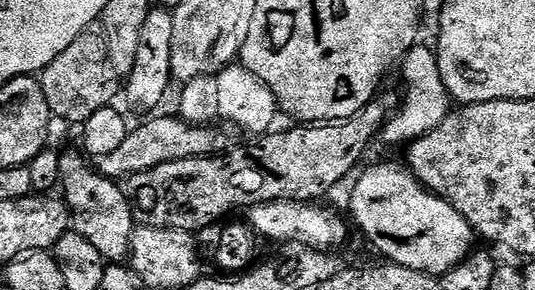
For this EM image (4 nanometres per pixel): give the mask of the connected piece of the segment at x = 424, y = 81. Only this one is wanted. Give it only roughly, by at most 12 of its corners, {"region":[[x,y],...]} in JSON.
{"region":[[416,43],[401,62],[407,98],[385,122],[403,147],[453,109],[436,50]]}

